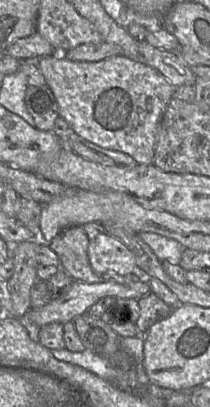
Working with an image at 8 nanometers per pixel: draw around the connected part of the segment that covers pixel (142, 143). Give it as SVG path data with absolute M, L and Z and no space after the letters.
M55 52L35 61L58 103L58 113L73 131L103 148L131 156L137 164L153 163L163 115L175 87L158 70L124 55L100 61L73 61Z

